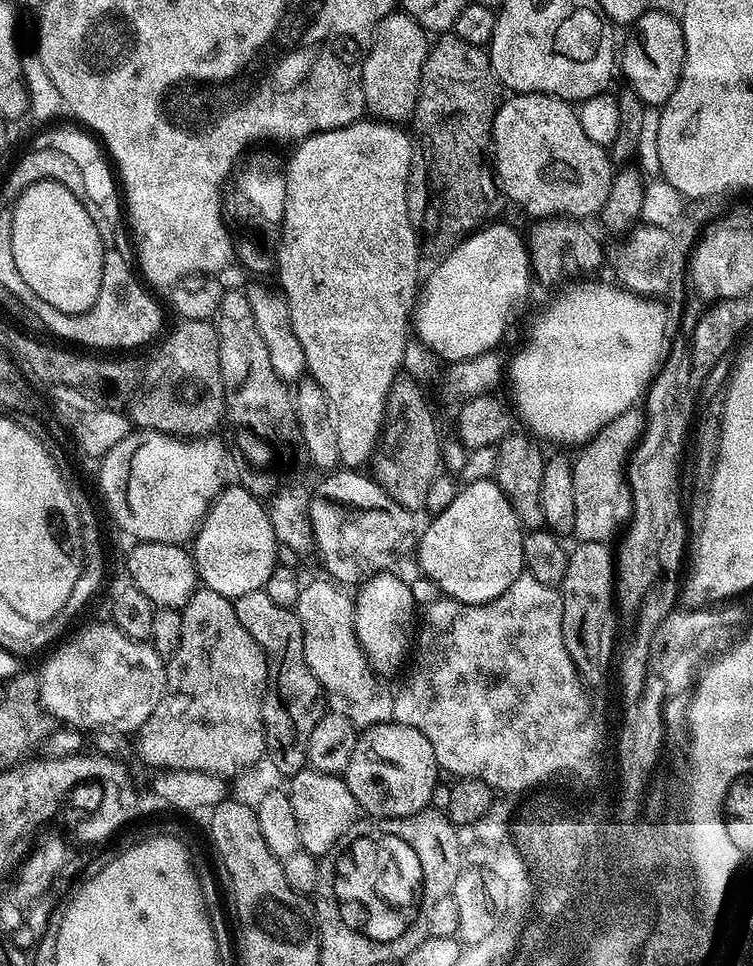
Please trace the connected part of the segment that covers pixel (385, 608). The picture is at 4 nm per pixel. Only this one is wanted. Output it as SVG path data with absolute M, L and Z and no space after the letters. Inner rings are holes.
M389 570L369 576L359 585L360 593L354 596L356 637L366 654L368 665L381 678L389 678L400 667L405 667L406 657L414 644L414 625L418 620L418 605L414 602L411 583L396 574Z

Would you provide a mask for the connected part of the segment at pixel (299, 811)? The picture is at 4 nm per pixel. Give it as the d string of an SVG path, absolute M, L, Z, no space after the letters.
M305 766L297 776L291 777L289 784L286 791L294 806L294 818L298 818L300 847L312 856L323 858L358 819L354 794L350 794L343 775L331 776L311 766Z

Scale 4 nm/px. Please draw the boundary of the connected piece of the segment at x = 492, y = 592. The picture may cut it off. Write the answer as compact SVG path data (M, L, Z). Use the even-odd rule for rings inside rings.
M495 479L464 484L457 491L454 502L450 502L446 510L435 513L431 519L428 529L425 532L423 529L418 536L419 571L429 576L447 599L463 604L485 604L506 594L506 590L514 586L514 578L526 570L522 554L526 532Z

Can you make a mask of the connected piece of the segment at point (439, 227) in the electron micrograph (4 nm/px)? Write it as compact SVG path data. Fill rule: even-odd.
M454 34L441 35L437 40L440 41L437 44L435 41L429 47L428 57L422 66L420 93L410 117L410 132L418 145L419 155L420 152L424 155L424 168L428 171L428 201L424 204L422 252L425 257L443 258L493 219L496 199L501 199L502 193L490 163L490 153L492 127L502 103L502 95L500 96L501 89L492 70L489 53L484 48L470 46L470 42L462 42L462 38Z

